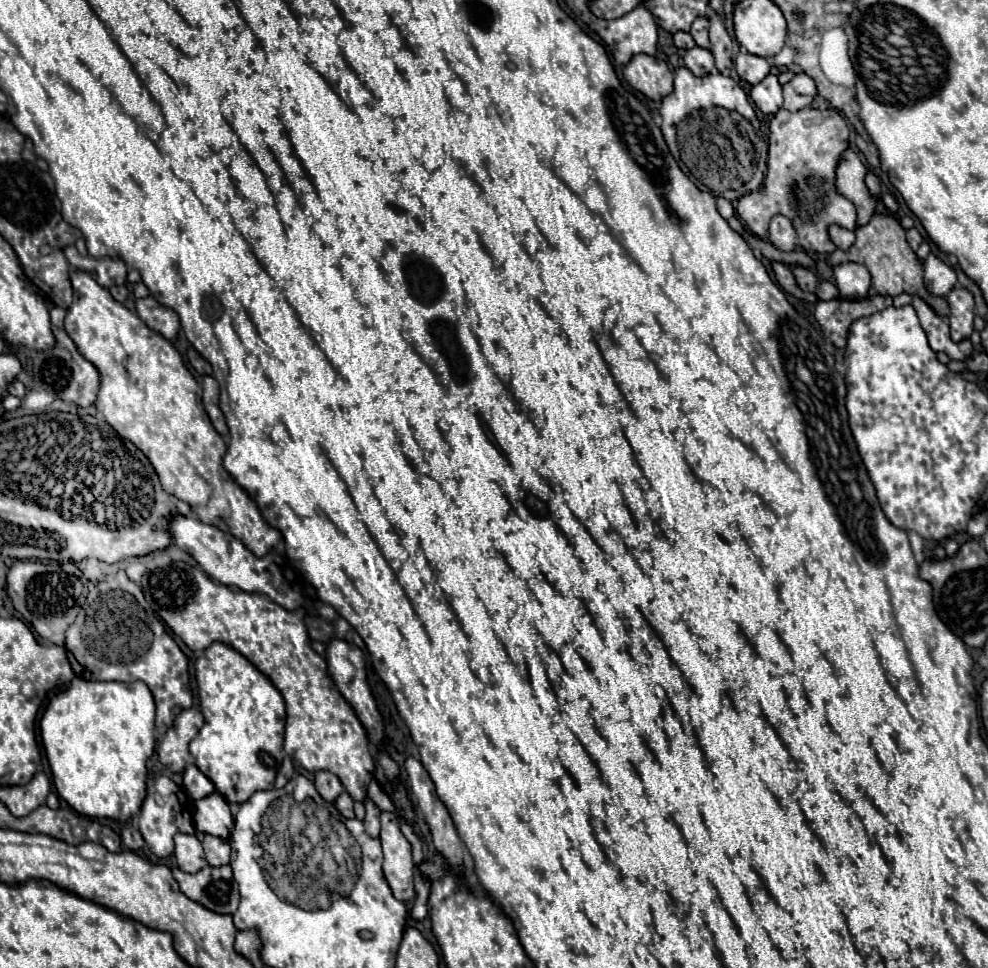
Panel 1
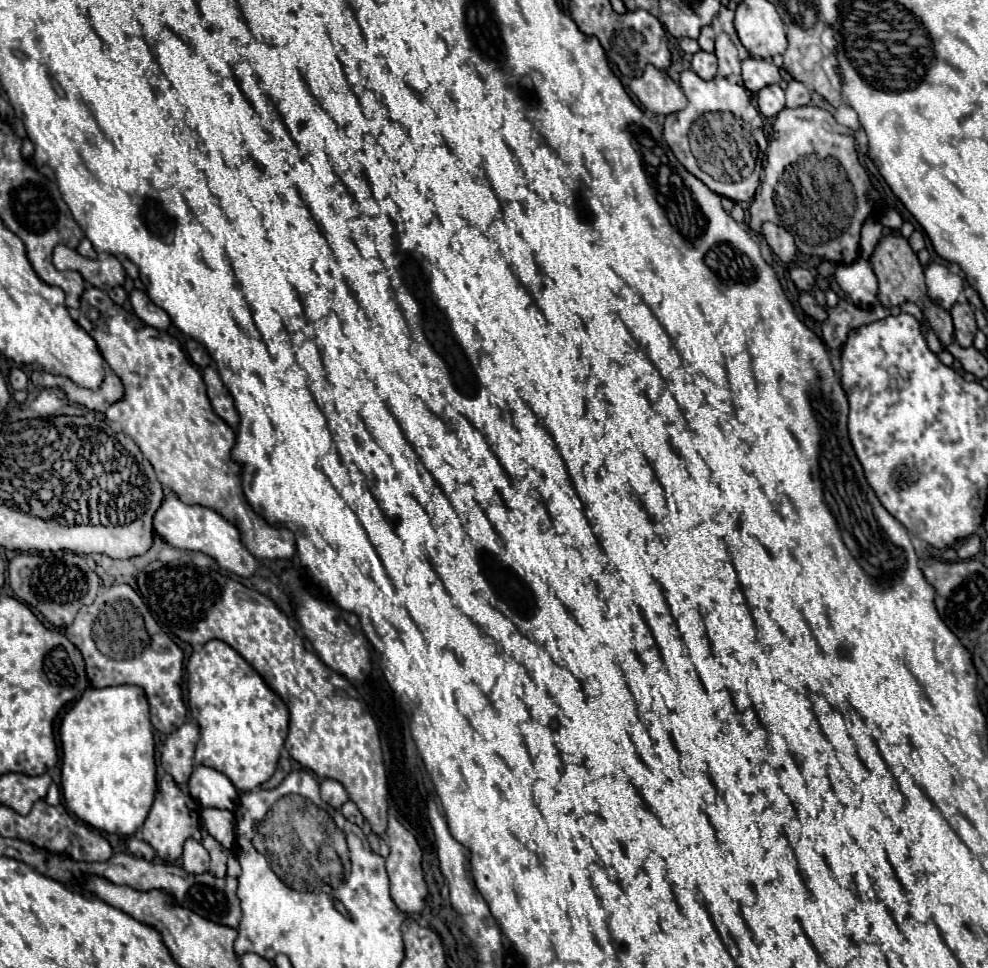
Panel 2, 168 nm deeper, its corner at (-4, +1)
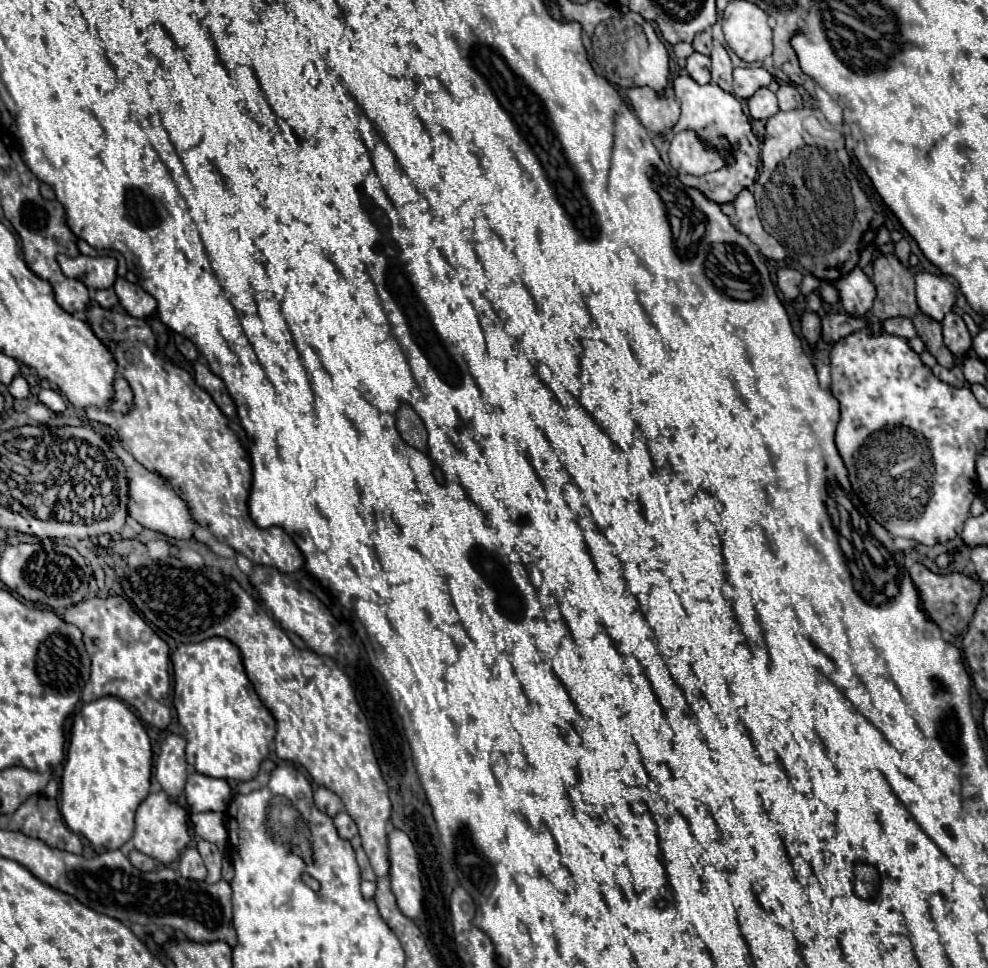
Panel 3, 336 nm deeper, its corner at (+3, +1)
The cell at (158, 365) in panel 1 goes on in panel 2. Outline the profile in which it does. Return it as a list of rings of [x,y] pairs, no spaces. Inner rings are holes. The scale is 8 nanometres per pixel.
[[[93,286],[85,288],[81,296],[77,324],[97,342],[101,356],[111,366],[111,370],[121,378],[123,388],[125,388],[123,398],[117,400],[117,404],[111,404],[105,416],[121,424],[123,432],[139,446],[143,456],[153,464],[161,484],[173,490],[181,502],[201,504],[205,508],[211,508],[217,514],[221,514],[227,522],[237,526],[247,550],[255,558],[259,560],[293,558],[295,544],[291,548],[291,532],[287,528],[283,530],[283,528],[275,528],[267,524],[261,516],[257,516],[257,512],[253,512],[253,508],[245,500],[245,494],[241,490],[241,468],[239,464],[231,460],[231,448],[235,444],[235,434],[217,414],[213,414],[213,408],[207,398],[205,382],[201,374],[197,372],[197,368],[183,354],[181,344],[167,332],[145,326],[133,312],[123,310],[103,290],[93,288]]]

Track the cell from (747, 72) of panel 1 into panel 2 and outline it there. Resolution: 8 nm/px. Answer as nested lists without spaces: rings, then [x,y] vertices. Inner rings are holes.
[[[749,56],[741,62],[741,76],[745,82],[745,88],[751,92],[759,92],[761,88],[775,84],[781,80],[779,68],[769,58],[757,58]]]

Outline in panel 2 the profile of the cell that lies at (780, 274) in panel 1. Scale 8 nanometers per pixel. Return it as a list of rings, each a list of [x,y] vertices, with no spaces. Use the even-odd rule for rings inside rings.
[[[799,292],[799,304],[801,304],[801,308],[811,316],[811,318],[815,318],[815,320],[825,320],[827,318],[827,314],[825,314],[825,310],[815,302],[815,298],[809,294],[809,292]]]

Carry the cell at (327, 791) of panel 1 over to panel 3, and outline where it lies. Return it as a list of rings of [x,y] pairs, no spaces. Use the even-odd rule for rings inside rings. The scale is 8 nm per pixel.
[[[322,786],[314,792],[314,804],[316,804],[316,808],[318,808],[320,812],[328,814],[330,818],[334,818],[338,812],[344,810],[342,800],[340,800],[334,792],[330,792],[328,788],[322,788]]]

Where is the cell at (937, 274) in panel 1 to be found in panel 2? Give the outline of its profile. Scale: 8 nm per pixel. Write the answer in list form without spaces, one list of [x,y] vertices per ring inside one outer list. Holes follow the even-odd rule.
[[[937,262],[925,268],[925,280],[927,280],[931,300],[943,306],[945,310],[951,310],[951,306],[957,302],[959,294],[963,292],[963,280]]]

